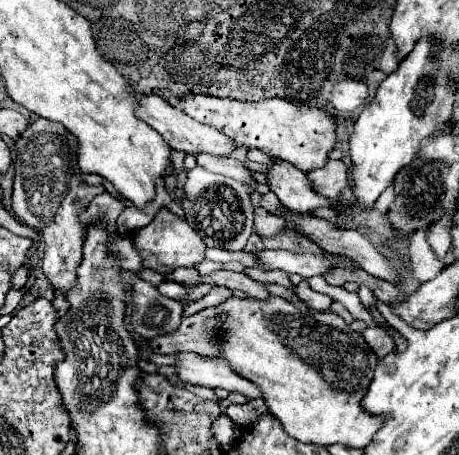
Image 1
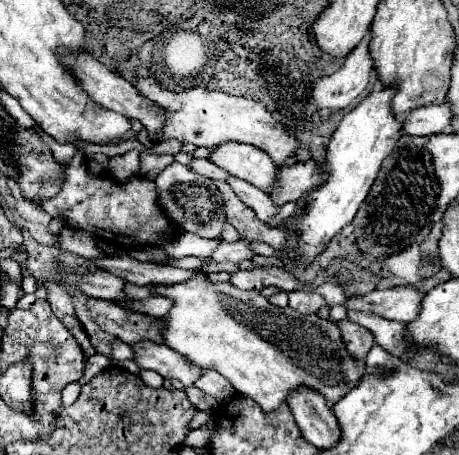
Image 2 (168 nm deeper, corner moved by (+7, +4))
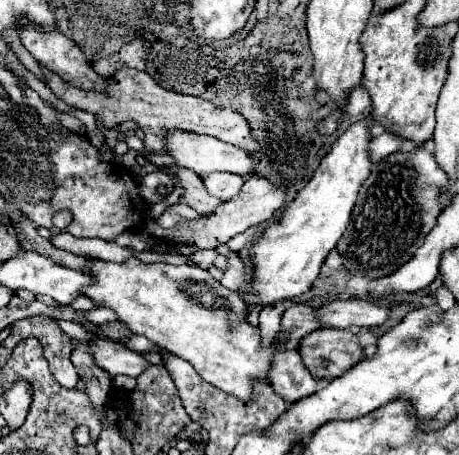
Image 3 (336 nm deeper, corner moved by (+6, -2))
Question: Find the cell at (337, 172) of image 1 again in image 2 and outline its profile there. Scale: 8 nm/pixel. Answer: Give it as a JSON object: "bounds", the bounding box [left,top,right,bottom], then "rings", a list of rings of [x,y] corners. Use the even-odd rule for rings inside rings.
{"bounds":[268,160,324,206],"rings":[[[314,160],[296,162],[294,166],[280,168],[276,174],[276,188],[268,192],[272,196],[272,202],[276,206],[282,206],[286,202],[296,202],[310,190],[318,188],[324,182],[324,174],[316,168]]]}

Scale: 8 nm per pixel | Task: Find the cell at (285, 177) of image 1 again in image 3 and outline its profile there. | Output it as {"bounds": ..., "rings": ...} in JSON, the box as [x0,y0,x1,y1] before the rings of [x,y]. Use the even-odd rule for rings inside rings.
{"bounds":[167,130,255,178],"rings":[[[171,130],[169,140],[167,140],[167,152],[175,158],[175,162],[179,166],[197,172],[199,176],[201,174],[213,174],[213,172],[231,172],[231,174],[247,178],[247,176],[255,174],[255,160],[251,158],[249,152],[245,152],[233,144],[225,144],[213,136],[201,136],[201,134],[193,134],[193,132]]]}

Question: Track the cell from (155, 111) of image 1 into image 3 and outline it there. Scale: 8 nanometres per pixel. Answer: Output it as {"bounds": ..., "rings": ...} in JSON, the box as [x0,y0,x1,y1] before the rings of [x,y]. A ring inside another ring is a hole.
{"bounds":[19,22,109,92],"rings":[[[27,22],[21,24],[21,32],[19,38],[23,42],[23,46],[33,54],[33,58],[45,66],[47,70],[51,70],[53,74],[61,76],[65,82],[69,82],[75,88],[81,90],[97,90],[97,92],[105,92],[109,86],[109,78],[101,76],[93,70],[91,62],[85,58],[85,54],[79,50],[79,46],[75,42],[71,42],[67,36],[63,36],[61,32],[43,32],[43,30],[35,30],[35,26],[29,26]]]}

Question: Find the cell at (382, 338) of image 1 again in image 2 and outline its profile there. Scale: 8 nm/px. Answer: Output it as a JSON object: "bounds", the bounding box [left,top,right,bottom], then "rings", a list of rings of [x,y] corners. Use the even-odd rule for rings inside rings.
{"bounds":[338,320,374,358],"rings":[[[340,320],[338,322],[338,328],[340,328],[340,334],[342,334],[342,340],[348,348],[348,354],[352,358],[366,358],[368,350],[372,348],[374,344],[374,336],[370,330],[350,322],[350,320]]]}

